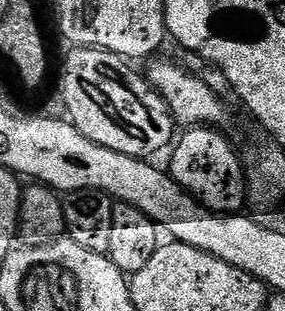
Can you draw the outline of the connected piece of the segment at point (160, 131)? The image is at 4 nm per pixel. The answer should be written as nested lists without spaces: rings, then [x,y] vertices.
[[[76,47],[71,52],[64,61],[60,93],[64,96],[67,120],[86,139],[141,159],[152,159],[156,152],[173,144],[172,112],[143,72],[135,73],[125,58],[105,49]]]

